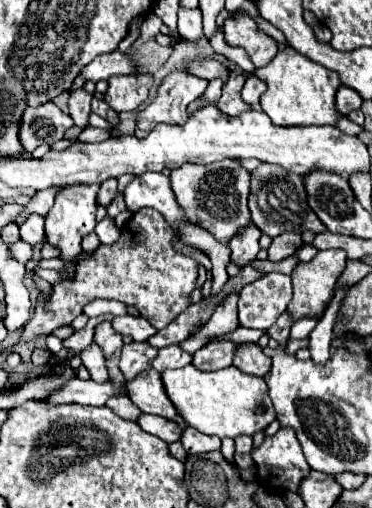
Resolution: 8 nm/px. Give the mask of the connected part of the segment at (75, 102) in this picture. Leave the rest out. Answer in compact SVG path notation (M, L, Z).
M83 88L71 92L69 96L69 114L75 122L75 126L85 128L89 126L89 114L91 114L91 94L87 94Z

